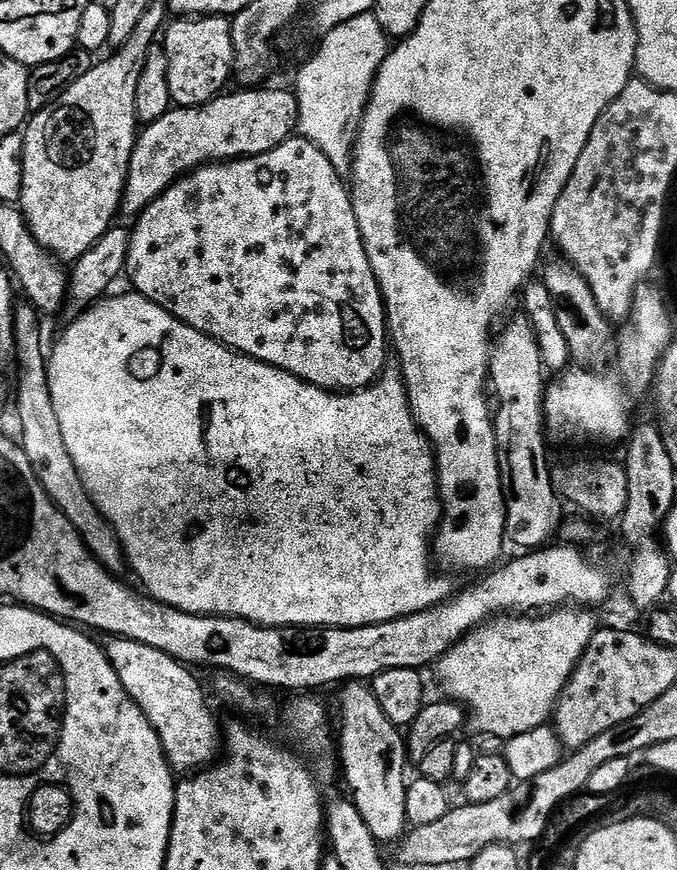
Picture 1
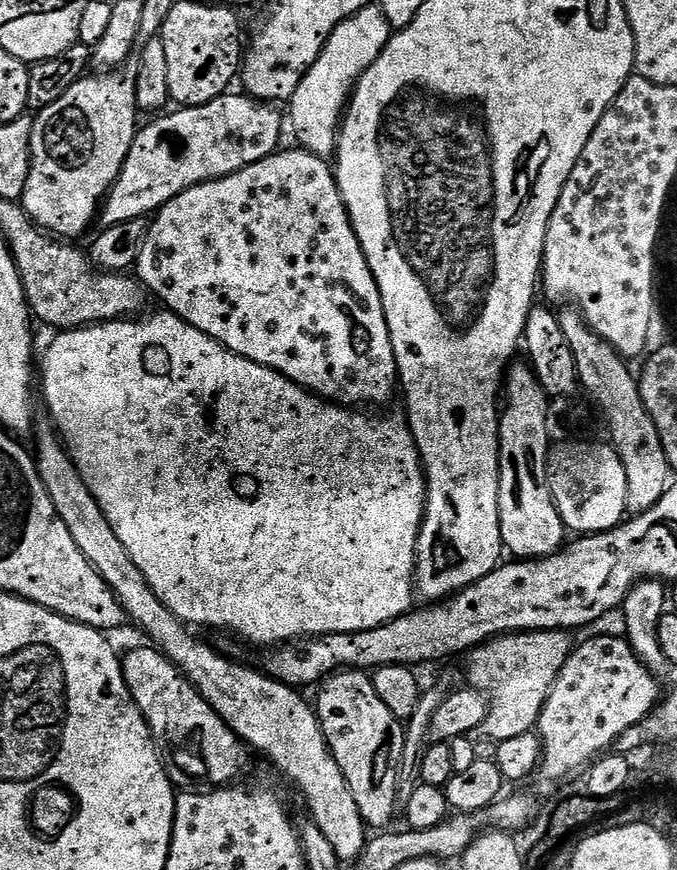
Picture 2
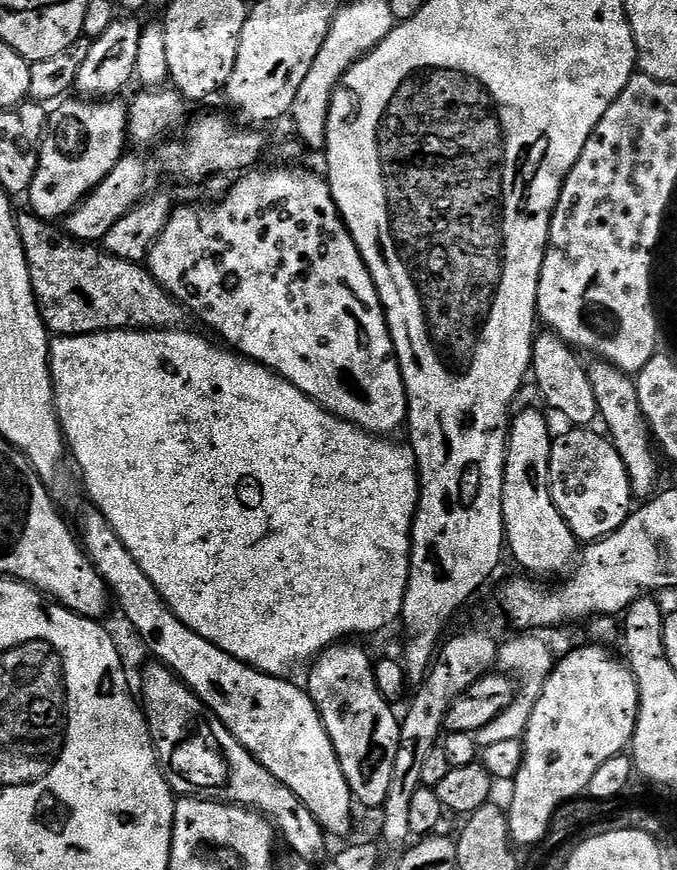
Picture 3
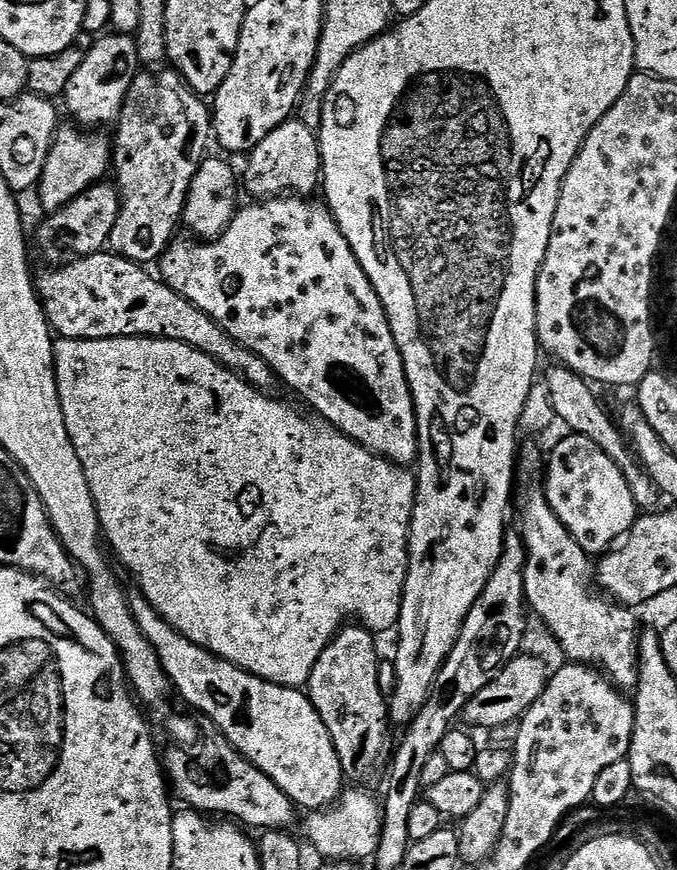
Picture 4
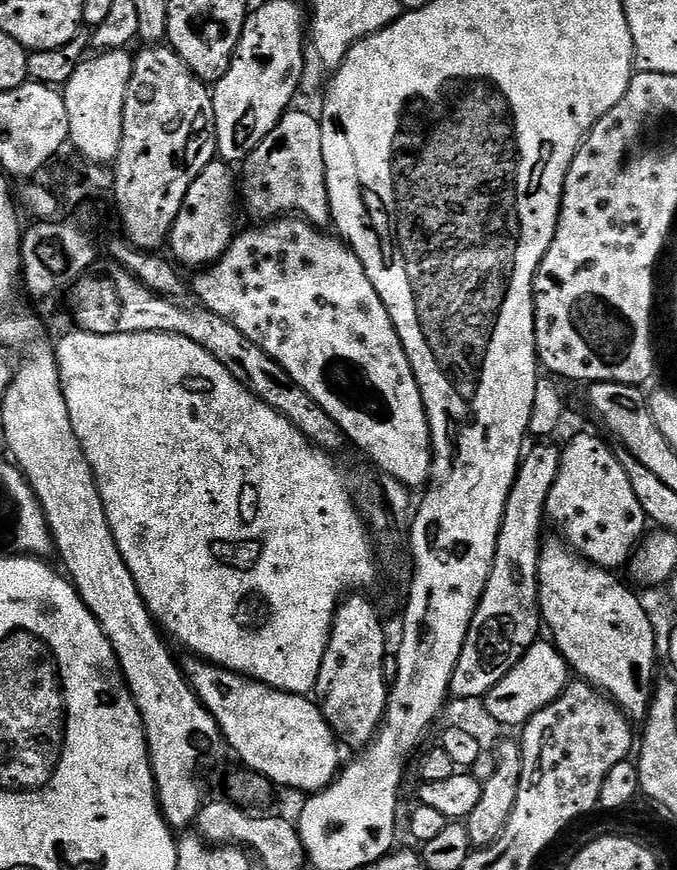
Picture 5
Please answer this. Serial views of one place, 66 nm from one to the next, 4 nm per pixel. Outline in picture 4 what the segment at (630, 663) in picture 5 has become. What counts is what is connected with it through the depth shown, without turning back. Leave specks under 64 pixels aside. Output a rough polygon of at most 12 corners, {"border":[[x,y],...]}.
{"border":[[523,445],[514,504],[526,603],[569,661],[621,690],[641,621],[594,587],[593,557],[548,505],[545,453]]}

